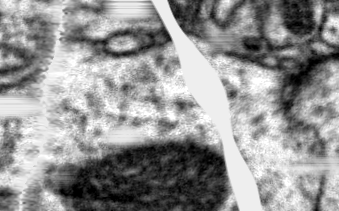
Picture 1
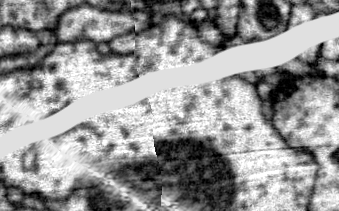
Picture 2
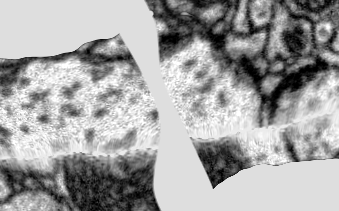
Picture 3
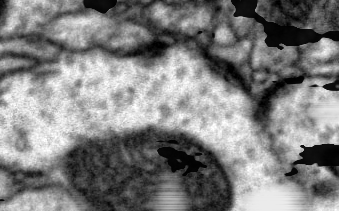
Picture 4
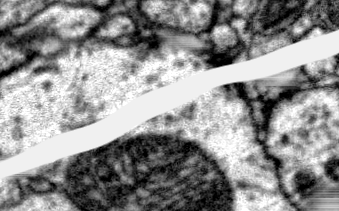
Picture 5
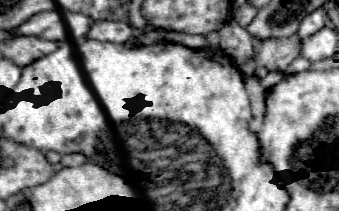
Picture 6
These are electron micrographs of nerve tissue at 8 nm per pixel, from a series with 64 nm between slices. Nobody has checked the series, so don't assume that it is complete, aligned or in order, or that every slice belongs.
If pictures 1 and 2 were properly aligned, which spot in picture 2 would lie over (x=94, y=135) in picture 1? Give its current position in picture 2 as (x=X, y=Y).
(x=110, y=151)

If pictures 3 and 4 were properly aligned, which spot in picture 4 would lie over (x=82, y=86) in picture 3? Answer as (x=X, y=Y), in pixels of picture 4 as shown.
(x=105, y=79)

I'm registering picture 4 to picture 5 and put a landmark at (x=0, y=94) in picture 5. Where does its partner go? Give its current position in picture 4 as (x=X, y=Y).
(x=2, y=99)

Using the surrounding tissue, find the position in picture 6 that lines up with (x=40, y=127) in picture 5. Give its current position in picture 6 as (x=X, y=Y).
(x=72, y=120)

